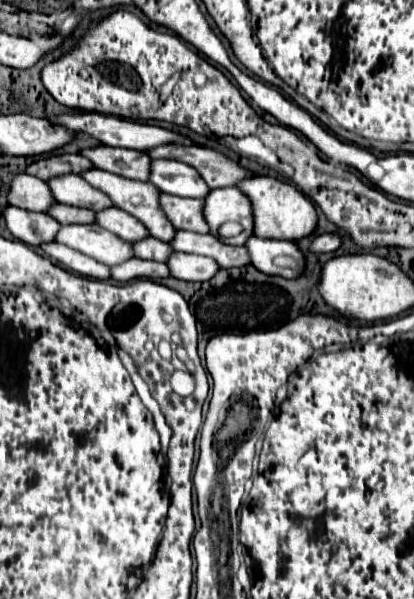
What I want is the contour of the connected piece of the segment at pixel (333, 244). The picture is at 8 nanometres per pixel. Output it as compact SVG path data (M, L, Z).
M321 234L311 240L307 252L333 252L339 248L339 244L341 244L339 234Z

